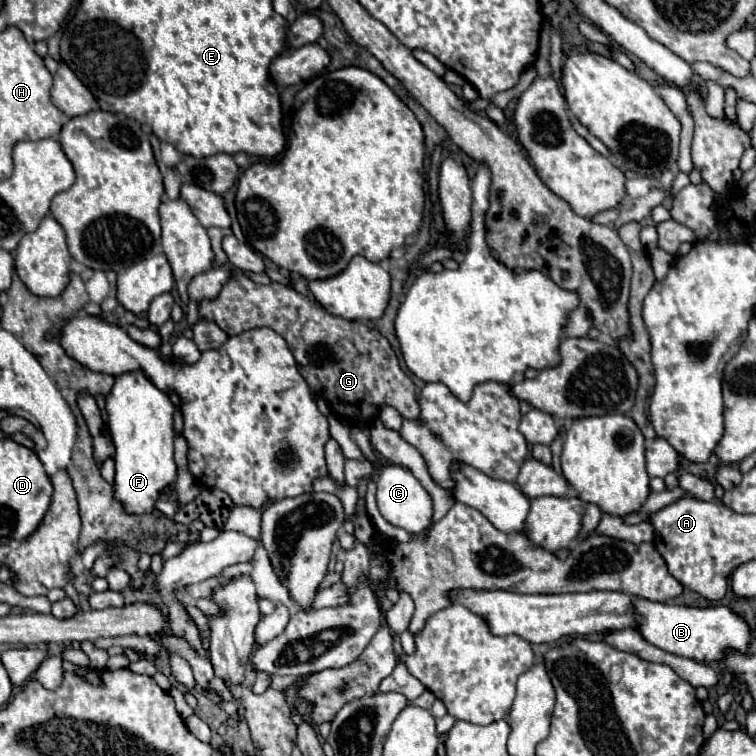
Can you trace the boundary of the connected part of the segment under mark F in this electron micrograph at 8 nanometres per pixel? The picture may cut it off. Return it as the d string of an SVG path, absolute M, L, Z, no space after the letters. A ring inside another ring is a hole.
M124 373L116 377L112 393L106 397L108 429L114 443L114 499L128 515L148 515L160 495L176 483L174 463L174 405L166 393L156 389L144 373Z

